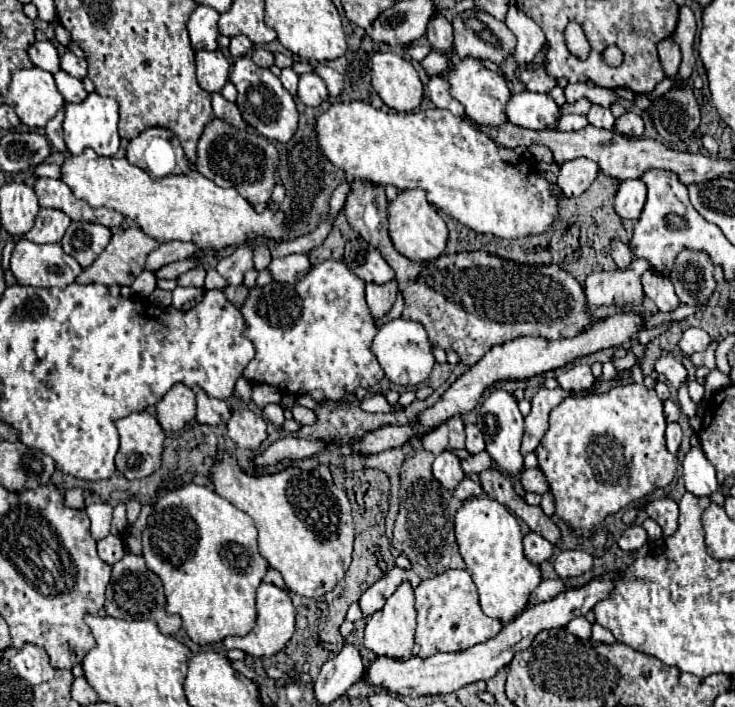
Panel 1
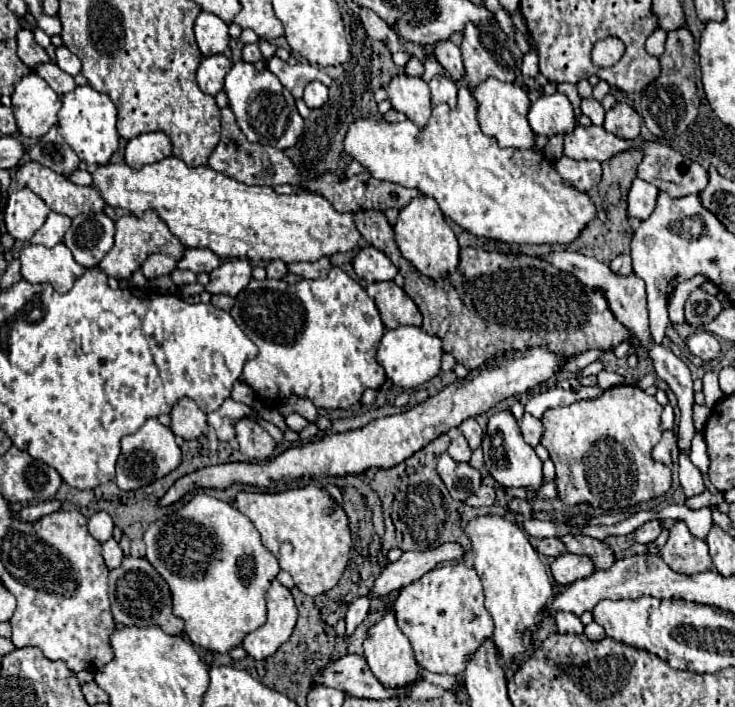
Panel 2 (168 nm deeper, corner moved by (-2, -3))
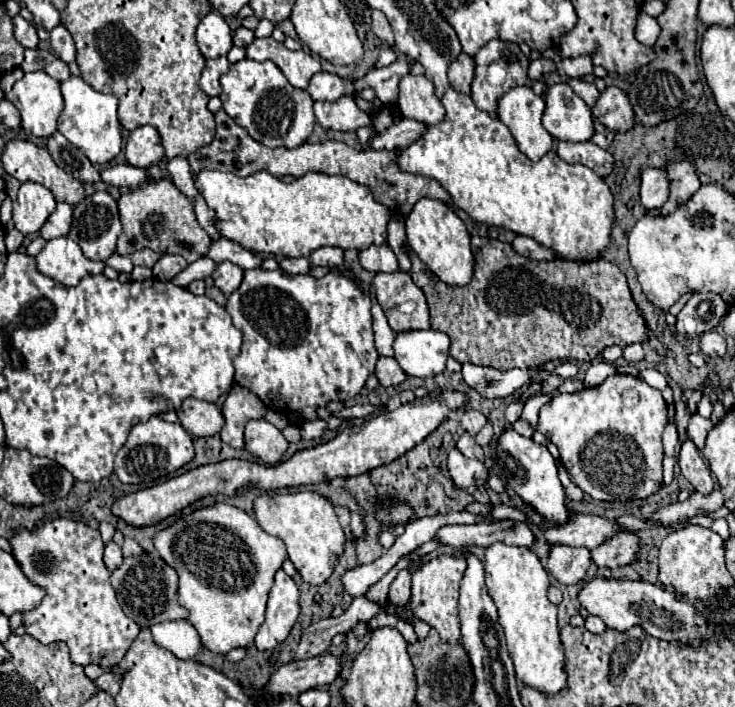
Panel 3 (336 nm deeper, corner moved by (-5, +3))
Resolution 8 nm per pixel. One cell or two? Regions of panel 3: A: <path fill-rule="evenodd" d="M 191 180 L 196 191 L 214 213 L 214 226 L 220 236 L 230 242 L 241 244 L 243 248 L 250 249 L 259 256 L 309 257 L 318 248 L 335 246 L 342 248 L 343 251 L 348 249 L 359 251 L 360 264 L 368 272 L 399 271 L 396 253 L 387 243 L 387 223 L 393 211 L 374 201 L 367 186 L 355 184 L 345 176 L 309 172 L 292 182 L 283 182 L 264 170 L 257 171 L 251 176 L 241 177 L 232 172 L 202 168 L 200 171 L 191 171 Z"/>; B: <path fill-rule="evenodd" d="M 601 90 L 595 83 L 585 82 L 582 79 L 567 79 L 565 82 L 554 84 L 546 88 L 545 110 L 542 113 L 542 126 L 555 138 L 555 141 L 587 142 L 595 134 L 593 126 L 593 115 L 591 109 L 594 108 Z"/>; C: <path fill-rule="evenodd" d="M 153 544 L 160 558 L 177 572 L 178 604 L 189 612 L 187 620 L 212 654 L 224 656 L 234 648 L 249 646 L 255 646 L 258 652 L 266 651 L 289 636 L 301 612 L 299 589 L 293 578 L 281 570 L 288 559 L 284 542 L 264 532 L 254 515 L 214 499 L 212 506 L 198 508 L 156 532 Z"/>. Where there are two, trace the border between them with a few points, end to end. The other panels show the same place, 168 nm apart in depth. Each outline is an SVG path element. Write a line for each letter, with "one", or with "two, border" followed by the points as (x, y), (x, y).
A: two, border (386, 243), (372, 243), (358, 250)
B: two, border (567, 81), (567, 84), (573, 91), (591, 108)
C: two, border (280, 570), (274, 575), (265, 606), (265, 616), (255, 633), (254, 645)

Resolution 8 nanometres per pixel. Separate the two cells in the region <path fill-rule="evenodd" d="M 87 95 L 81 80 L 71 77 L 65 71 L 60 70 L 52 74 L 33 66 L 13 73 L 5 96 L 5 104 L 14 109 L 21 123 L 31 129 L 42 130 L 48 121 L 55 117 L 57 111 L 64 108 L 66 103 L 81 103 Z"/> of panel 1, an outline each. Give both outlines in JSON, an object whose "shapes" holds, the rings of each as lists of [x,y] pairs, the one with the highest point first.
{"shapes":[[[[36,66],[13,73],[5,104],[14,109],[21,123],[39,130],[66,105],[53,74]]],[[[58,71],[53,74],[57,91],[63,96],[65,103],[81,103],[86,99],[88,93],[83,88],[83,83],[75,77],[65,73],[65,71]]]]}

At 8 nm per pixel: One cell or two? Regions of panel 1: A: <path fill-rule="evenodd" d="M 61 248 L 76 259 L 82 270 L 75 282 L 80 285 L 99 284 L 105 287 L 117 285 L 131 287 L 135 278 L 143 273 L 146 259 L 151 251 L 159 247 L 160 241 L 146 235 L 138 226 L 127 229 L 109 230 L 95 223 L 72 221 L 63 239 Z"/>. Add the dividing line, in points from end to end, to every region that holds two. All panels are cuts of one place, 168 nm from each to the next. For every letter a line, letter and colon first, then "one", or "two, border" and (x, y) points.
A: two, border (113, 231), (103, 250), (91, 264), (82, 268)

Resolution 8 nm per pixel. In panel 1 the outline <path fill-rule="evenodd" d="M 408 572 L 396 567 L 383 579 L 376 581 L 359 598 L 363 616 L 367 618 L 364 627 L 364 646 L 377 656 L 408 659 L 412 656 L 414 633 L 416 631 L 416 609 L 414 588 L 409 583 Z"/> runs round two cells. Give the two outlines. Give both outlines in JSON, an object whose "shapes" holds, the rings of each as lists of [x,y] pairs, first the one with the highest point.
{"shapes":[[[[395,566],[383,579],[371,585],[359,598],[358,604],[363,612],[363,616],[368,619],[370,615],[379,611],[383,604],[385,604],[386,599],[407,579],[408,572]]],[[[408,580],[403,581],[386,599],[379,611],[370,615],[364,627],[364,646],[377,656],[408,659],[412,656],[414,633],[416,631],[416,609],[414,588]]]]}

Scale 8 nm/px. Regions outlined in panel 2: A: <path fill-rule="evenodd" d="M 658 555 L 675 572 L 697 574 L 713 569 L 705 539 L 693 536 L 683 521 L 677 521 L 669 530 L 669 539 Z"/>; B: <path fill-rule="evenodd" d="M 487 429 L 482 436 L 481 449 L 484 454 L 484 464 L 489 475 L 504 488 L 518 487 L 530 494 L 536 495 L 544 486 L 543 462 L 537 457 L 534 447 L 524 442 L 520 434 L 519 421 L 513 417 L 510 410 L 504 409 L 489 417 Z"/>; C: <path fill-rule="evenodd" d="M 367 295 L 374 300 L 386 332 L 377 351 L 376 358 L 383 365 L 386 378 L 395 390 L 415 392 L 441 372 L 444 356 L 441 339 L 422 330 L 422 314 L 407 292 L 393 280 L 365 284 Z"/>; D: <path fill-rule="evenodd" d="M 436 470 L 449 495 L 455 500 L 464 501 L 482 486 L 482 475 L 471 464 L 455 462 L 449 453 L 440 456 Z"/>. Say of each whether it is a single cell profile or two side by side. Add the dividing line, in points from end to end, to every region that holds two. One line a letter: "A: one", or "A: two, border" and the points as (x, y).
A: one
B: one
C: two, border (421, 327), (399, 325), (393, 329), (386, 330)
D: one

